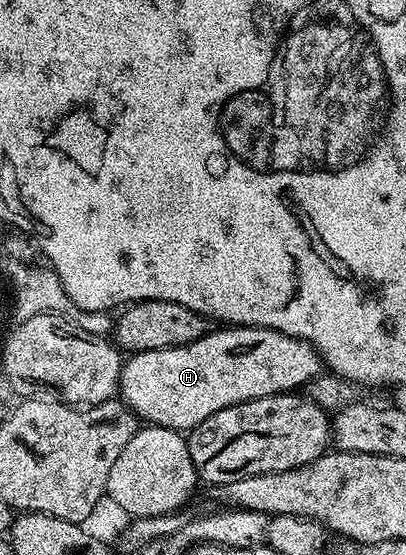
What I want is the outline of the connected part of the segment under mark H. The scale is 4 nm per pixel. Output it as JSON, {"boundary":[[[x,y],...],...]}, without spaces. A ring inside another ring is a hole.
{"boundary":[[[231,326],[215,329],[188,346],[168,350],[140,350],[132,353],[128,357],[131,358],[128,362],[126,359],[122,363],[117,394],[123,405],[133,411],[136,419],[153,426],[189,432],[193,427],[209,420],[213,412],[221,412],[221,408],[229,408],[274,394],[298,391],[321,373],[319,354],[308,342],[302,342],[300,338],[290,338],[288,334],[267,330],[263,326]]]}

